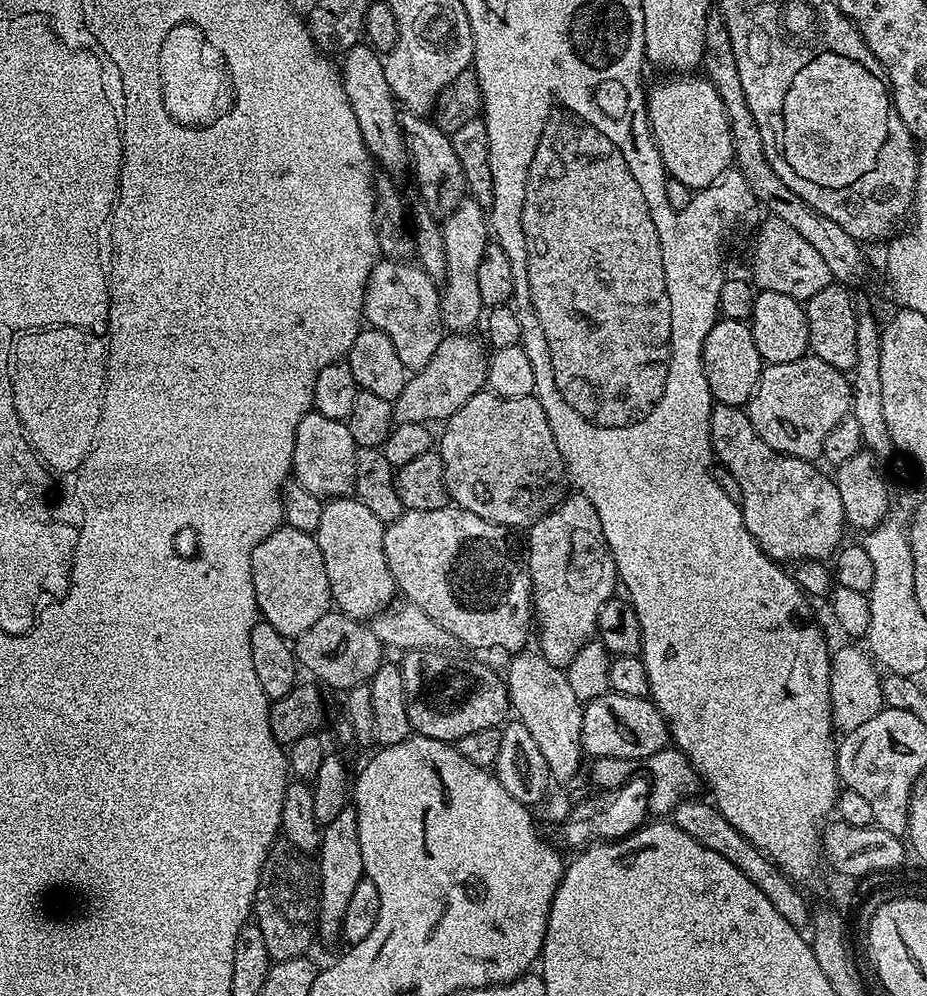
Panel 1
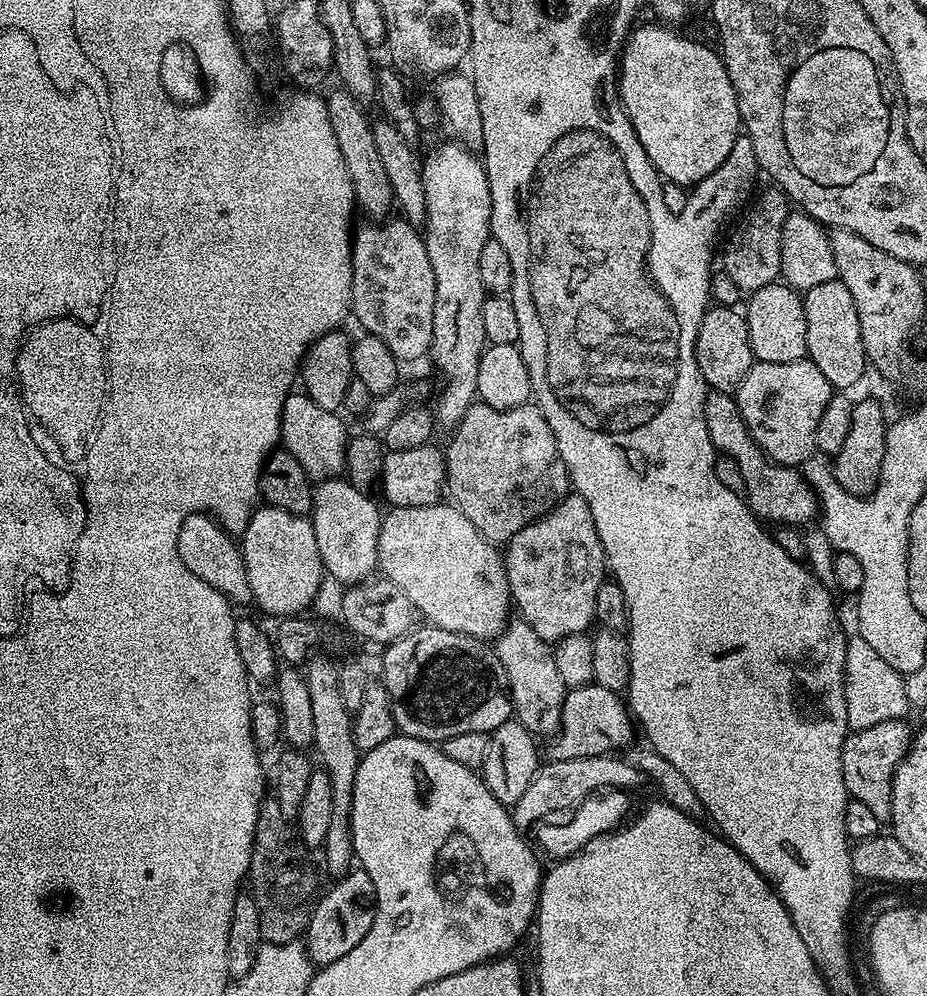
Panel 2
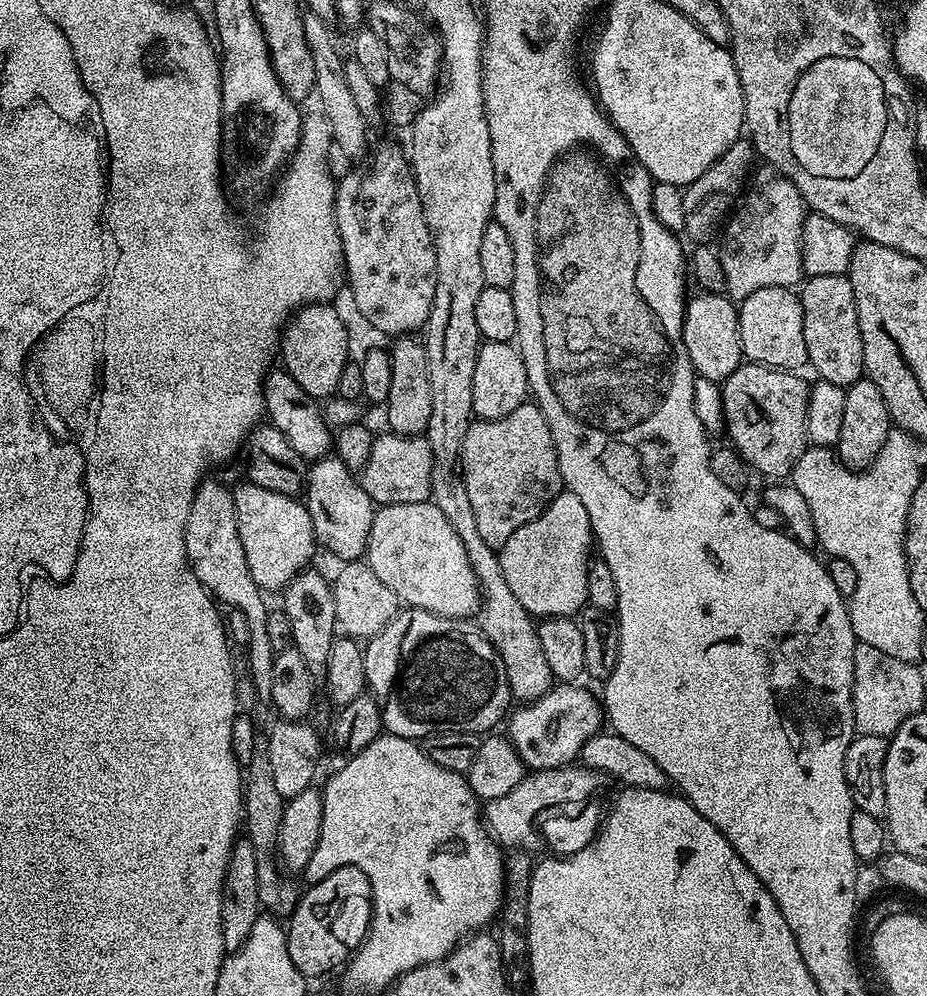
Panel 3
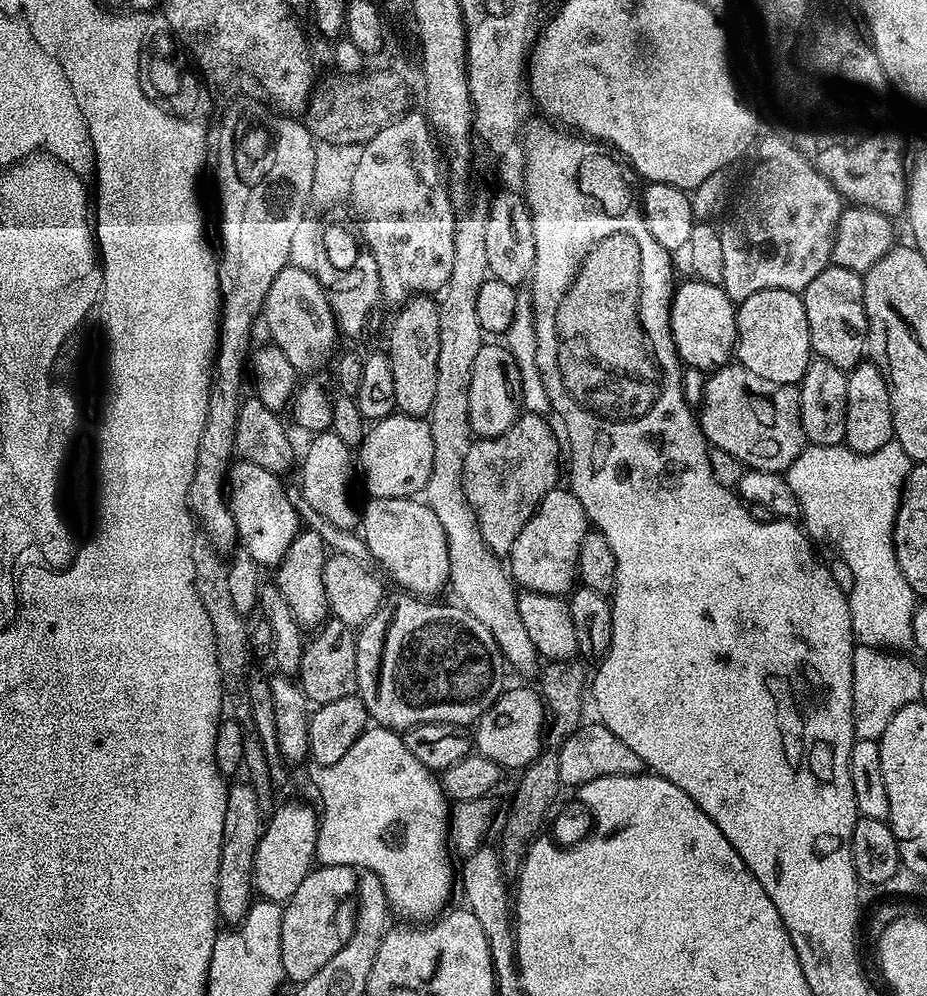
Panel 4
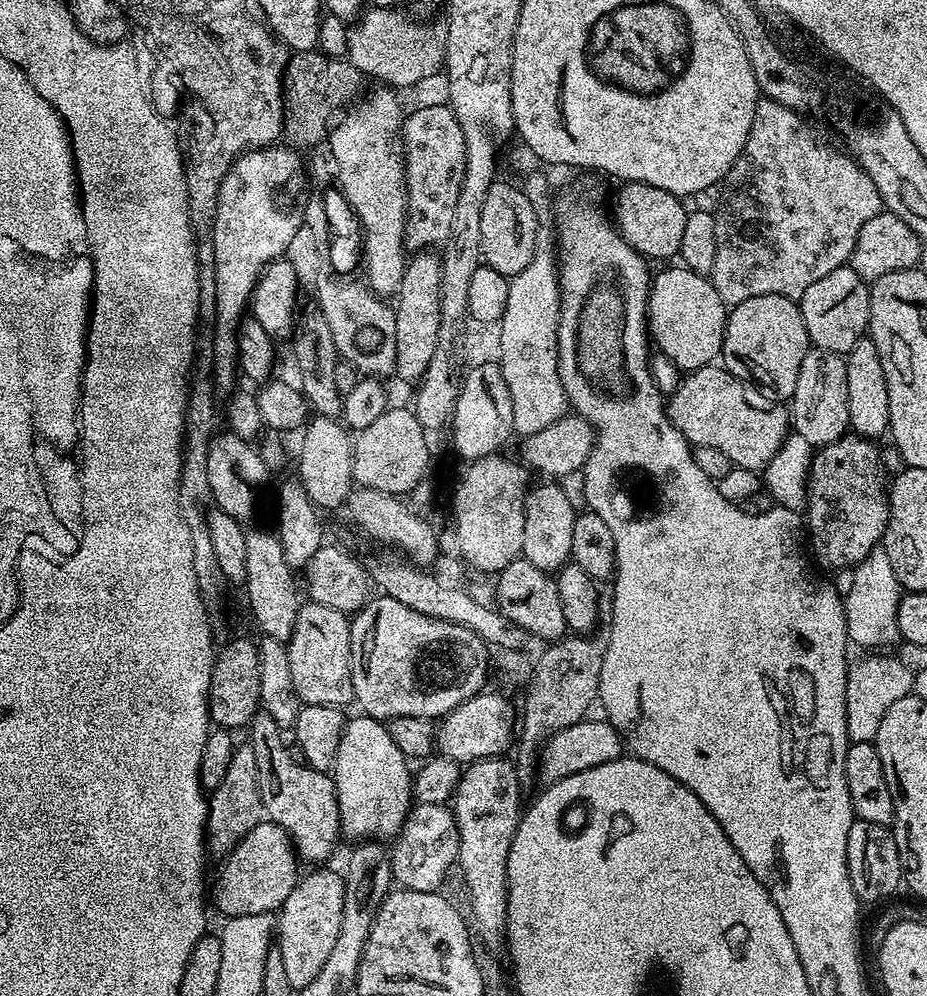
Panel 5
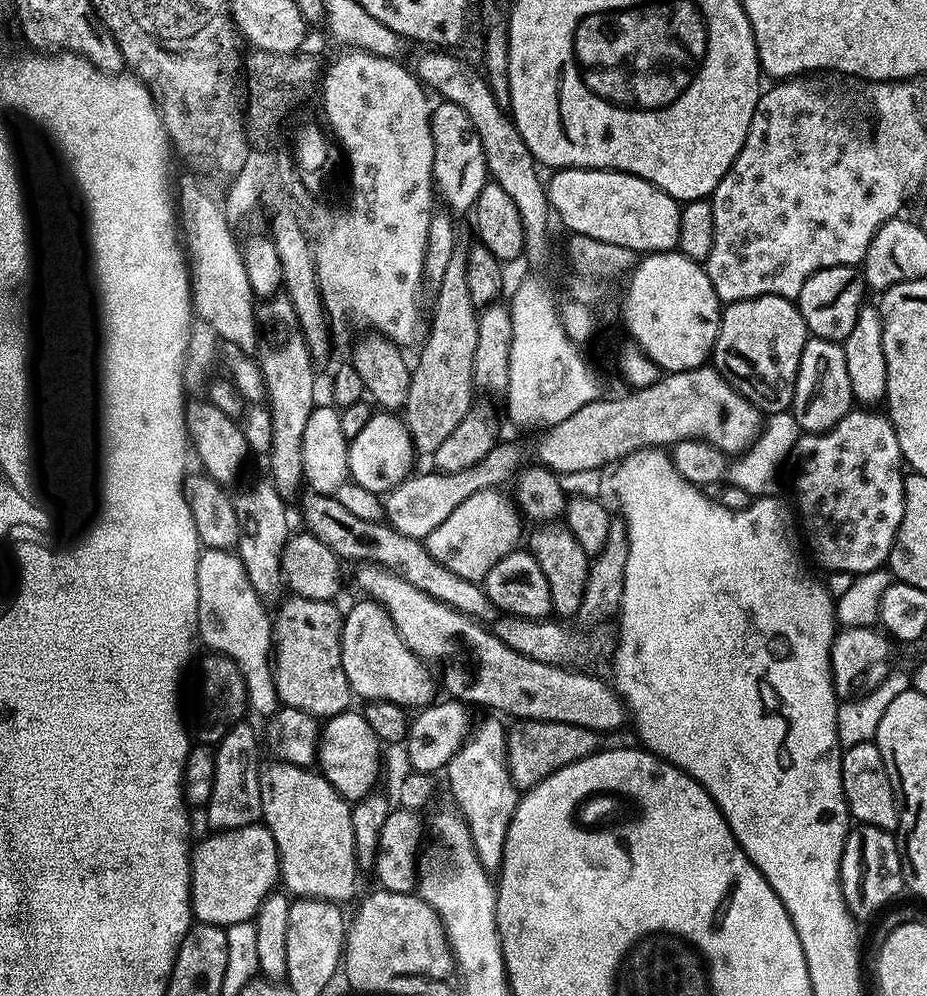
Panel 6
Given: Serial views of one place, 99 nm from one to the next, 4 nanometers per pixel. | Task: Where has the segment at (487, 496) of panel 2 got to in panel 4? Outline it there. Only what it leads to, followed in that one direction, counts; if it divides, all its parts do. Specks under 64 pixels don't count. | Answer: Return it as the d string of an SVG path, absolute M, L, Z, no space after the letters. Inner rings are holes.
M520 414L515 422L506 430L506 434L498 434L494 438L477 439L470 446L464 463L464 489L466 498L478 518L478 526L482 530L482 538L486 546L495 556L504 558L514 546L514 538L522 534L522 526L534 514L534 510L542 502L542 498L551 488L557 487L562 476L562 444L552 433L552 428L543 415Z

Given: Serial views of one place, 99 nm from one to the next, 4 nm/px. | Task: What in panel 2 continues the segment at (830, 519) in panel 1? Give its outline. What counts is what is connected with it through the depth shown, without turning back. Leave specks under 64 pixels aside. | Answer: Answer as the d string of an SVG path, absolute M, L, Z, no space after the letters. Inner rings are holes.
M709 391L704 400L704 409L706 410L706 430L710 434L710 442L716 447L719 455L728 456L738 466L738 470L742 470L743 495L754 515L769 525L772 523L772 526L811 525L818 516L816 493L812 491L808 481L795 467L773 464L764 455L764 451L748 433L746 422L742 422L742 414L738 410L735 399L727 392Z

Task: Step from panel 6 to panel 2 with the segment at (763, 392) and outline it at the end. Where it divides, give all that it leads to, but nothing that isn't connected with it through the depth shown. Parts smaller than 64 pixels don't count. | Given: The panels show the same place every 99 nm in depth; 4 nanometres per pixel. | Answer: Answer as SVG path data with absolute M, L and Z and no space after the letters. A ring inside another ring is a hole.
M783 282L767 284L747 297L748 337L750 350L762 362L798 362L808 354L806 346L806 314L801 293Z

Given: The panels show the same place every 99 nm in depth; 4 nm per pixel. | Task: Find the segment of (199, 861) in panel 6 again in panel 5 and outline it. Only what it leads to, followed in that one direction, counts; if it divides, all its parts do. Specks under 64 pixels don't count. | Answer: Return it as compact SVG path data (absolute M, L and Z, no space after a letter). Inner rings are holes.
M264 818L238 846L234 846L227 856L223 857L220 877L216 880L216 904L225 913L225 917L242 914L275 913L290 898L298 879L296 849L288 832L273 820Z

